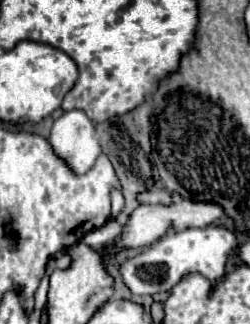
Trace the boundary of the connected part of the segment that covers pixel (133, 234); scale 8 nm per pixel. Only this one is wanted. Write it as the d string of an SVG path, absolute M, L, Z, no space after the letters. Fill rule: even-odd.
M173 195L173 205L171 207L163 207L163 205L139 205L131 219L129 219L129 225L123 229L123 235L121 235L121 245L123 247L147 247L151 245L153 241L157 241L161 235L165 235L169 229L173 231L183 231L187 227L207 227L211 225L213 221L223 221L227 227L233 225L233 221L229 221L225 215L223 215L223 209L219 205L213 205L213 203L197 203L197 201L185 201L181 199L179 195Z

